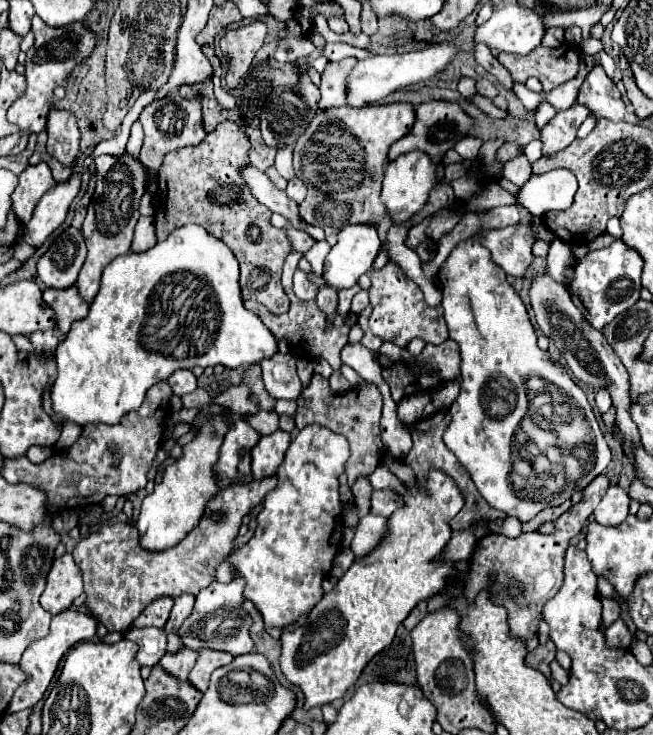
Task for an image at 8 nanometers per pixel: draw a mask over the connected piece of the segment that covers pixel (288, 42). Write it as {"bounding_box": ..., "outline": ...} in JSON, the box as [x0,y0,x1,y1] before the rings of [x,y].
{"bounding_box":[275,35,315,63],"outline":[[[285,35],[277,43],[275,61],[277,63],[293,63],[293,61],[299,61],[299,59],[307,57],[313,49],[315,47],[309,39],[299,39],[299,37],[293,37],[293,35]]]}

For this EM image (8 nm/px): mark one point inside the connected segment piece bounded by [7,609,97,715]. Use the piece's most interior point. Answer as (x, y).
(39, 661)

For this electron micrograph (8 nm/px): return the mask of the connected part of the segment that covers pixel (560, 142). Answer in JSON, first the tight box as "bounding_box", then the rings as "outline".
{"bounding_box":[541,103,589,157],"outline":[[[575,103],[567,111],[559,111],[553,121],[541,129],[541,143],[543,143],[543,157],[553,157],[561,149],[565,149],[569,143],[573,143],[579,125],[589,115],[587,107]]]}

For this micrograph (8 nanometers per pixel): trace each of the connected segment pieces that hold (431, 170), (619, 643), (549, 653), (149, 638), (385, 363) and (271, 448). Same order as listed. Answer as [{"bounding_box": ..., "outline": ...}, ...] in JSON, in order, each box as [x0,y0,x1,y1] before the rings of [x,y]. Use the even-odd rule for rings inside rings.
[{"bounding_box":[381,151,437,223],"outline":[[[411,151],[395,161],[391,161],[385,167],[385,177],[383,177],[383,191],[381,191],[381,201],[387,207],[393,223],[403,223],[409,219],[409,215],[415,215],[419,209],[425,207],[427,203],[427,193],[437,185],[435,181],[435,169],[437,163],[433,163],[425,153],[421,151]]]},{"bounding_box":[607,619,631,647],"outline":[[[617,619],[609,629],[607,629],[607,645],[609,647],[629,647],[631,643],[631,635],[629,635],[629,629],[627,625]]]},{"bounding_box":[525,641,555,677],"outline":[[[547,641],[547,645],[537,645],[535,651],[529,652],[529,655],[525,658],[525,664],[543,671],[547,677],[551,677],[551,661],[555,659],[555,645],[551,641]]]},{"bounding_box":[125,627,167,667],"outline":[[[131,627],[125,633],[125,639],[129,639],[129,641],[133,641],[133,643],[139,645],[139,651],[137,651],[139,665],[153,667],[165,655],[167,637],[165,637],[163,629],[155,629],[155,627],[135,629],[135,627]]]},{"bounding_box":[377,339,459,401],"outline":[[[447,339],[443,345],[435,347],[435,345],[425,345],[425,349],[411,357],[407,353],[407,349],[395,347],[393,343],[383,343],[381,349],[377,351],[379,357],[379,365],[381,365],[381,375],[383,379],[389,383],[391,387],[391,397],[393,401],[401,401],[403,397],[417,393],[417,391],[427,391],[429,387],[437,387],[439,383],[447,383],[453,381],[459,375],[459,345],[453,339]]]},{"bounding_box":[251,431,289,479],"outline":[[[275,431],[271,435],[263,435],[259,443],[251,449],[251,473],[253,479],[265,479],[277,473],[283,463],[285,451],[289,447],[289,433]]]}]

